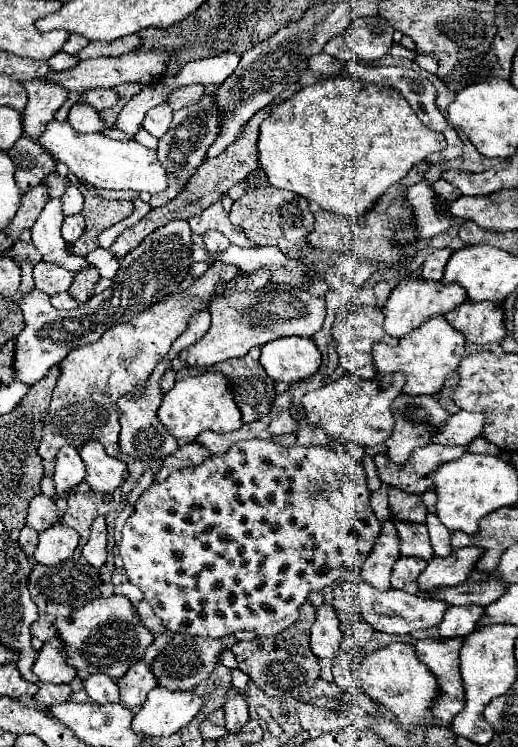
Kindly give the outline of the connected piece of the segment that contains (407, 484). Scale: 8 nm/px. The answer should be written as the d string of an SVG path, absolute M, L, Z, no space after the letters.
M430 443L414 449L412 457L404 465L390 461L384 453L378 453L374 457L374 463L382 483L404 489L406 493L412 493L412 495L422 495L426 489L434 487L430 477L432 469L446 461L462 457L464 451L466 447L444 447L444 445Z

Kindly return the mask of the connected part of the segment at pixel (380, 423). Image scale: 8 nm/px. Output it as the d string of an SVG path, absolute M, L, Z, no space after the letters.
M352 373L322 385L316 391L308 391L302 397L302 407L306 411L306 419L316 427L322 427L326 435L334 441L336 447L344 447L348 441L358 441L362 445L378 445L384 443L394 427L394 419L390 413L392 401L402 393L406 377L402 373L392 373L386 385L376 379L362 379Z

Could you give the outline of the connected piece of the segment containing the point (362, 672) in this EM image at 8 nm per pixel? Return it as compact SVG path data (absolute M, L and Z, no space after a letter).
M390 643L372 653L366 653L358 669L358 681L366 695L380 701L398 719L404 731L414 729L429 717L430 705L438 697L436 677L416 659L414 647L410 643Z

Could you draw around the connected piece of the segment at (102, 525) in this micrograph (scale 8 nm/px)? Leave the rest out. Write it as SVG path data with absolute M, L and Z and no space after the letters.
M96 517L90 529L90 537L82 547L82 557L92 565L100 567L106 563L106 519Z

